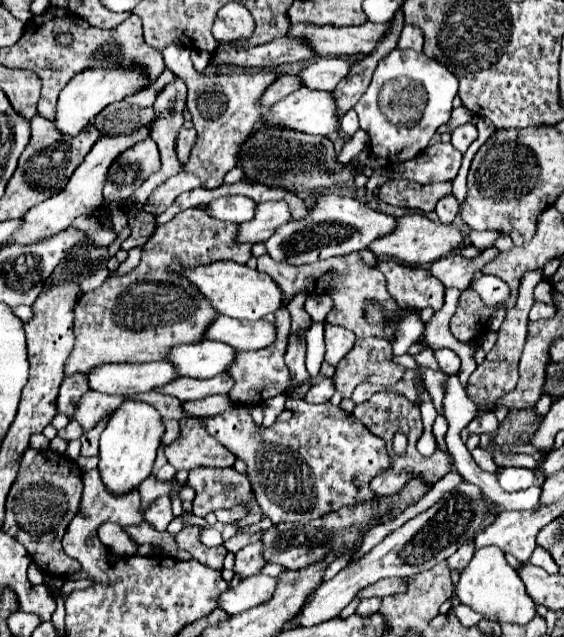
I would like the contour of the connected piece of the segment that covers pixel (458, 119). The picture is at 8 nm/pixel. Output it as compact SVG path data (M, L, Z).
M460 106L460 108L454 108L454 110L452 110L452 118L450 118L444 126L440 126L438 132L440 132L440 134L442 134L442 132L452 132L456 126L468 124L468 122L476 122L476 114L468 112L468 108L464 108L464 106Z

